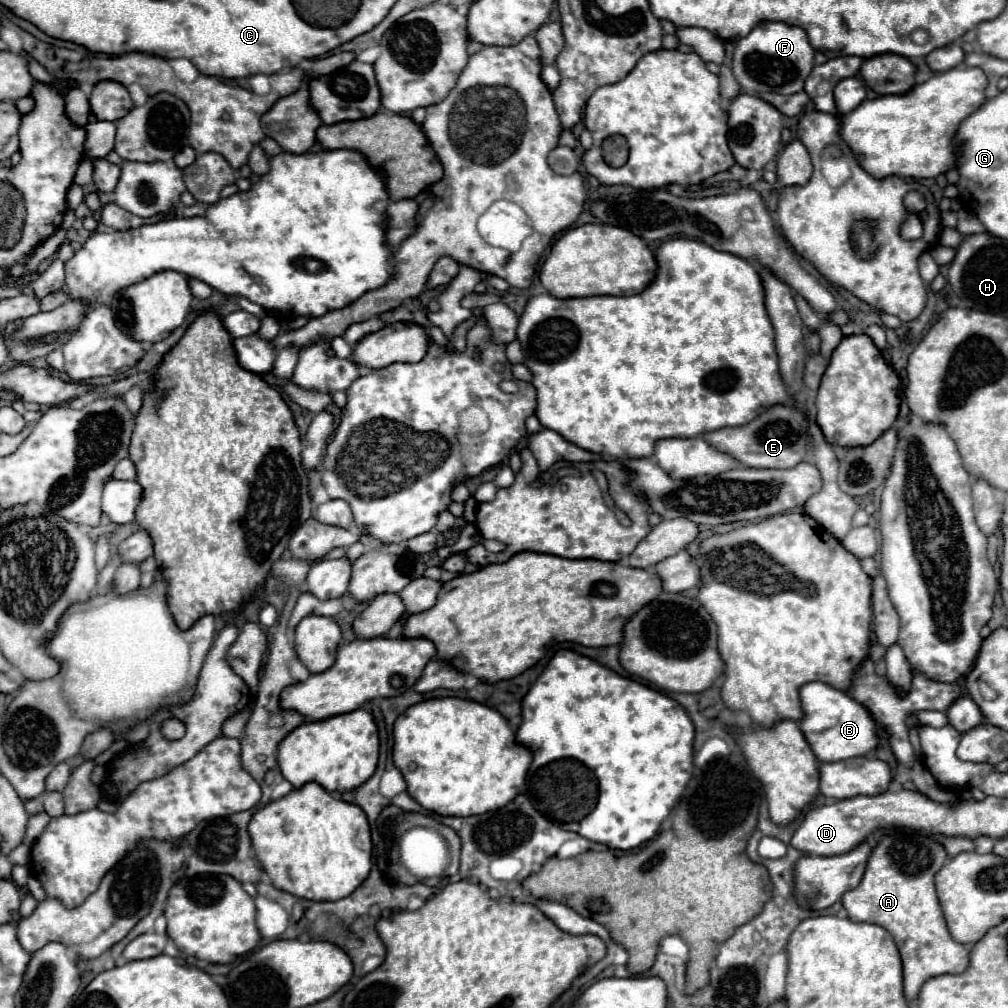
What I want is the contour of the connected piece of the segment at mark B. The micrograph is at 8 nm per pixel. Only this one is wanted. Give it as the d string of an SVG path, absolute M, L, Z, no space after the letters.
M810 682L800 688L804 718L802 732L820 762L840 762L856 756L868 756L878 746L876 720L866 706L856 702L850 694L836 690L824 682Z

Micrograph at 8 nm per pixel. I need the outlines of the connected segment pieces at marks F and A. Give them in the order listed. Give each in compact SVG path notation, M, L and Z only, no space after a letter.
M760 22L748 36L736 42L730 66L736 82L746 88L746 92L776 92L788 96L804 88L804 82L814 66L814 48L802 28L786 26L784 22Z
M904 830L888 832L882 836L880 844L874 848L862 882L854 890L848 890L842 896L842 904L844 904L850 920L878 924L892 934L892 938L900 950L900 956L902 956L904 994L906 994L908 1002L918 998L918 992L928 978L934 978L940 974L962 974L970 966L970 948L952 940L952 936L946 928L938 898L936 898L936 890L934 890L934 876L944 866L946 858L948 856L946 856L946 850L942 848L942 844L934 842L930 836L926 836L922 832L904 832Z

